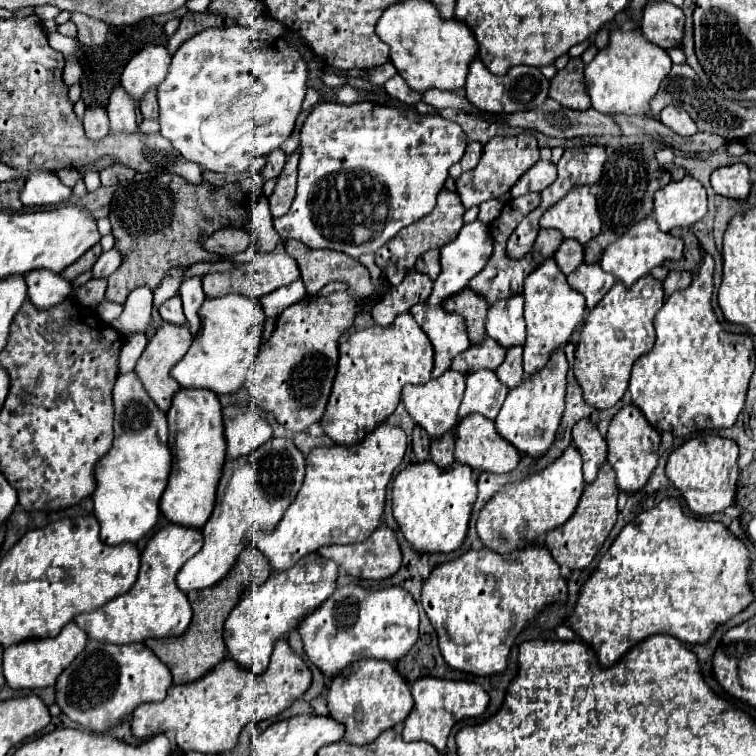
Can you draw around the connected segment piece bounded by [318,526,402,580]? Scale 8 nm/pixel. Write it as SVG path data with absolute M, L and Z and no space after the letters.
M380 526L364 542L332 544L332 546L320 548L318 554L324 556L324 558L332 558L340 568L344 568L352 576L362 576L362 578L372 578L372 580L382 580L382 578L392 576L400 568L400 562L402 562L402 552L400 552L400 546L398 546L396 532L388 526Z

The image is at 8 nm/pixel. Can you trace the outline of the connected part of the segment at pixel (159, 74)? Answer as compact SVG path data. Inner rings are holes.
M144 44L126 64L122 72L122 86L130 96L140 100L144 92L152 86L158 86L168 72L172 56L166 52L166 46Z

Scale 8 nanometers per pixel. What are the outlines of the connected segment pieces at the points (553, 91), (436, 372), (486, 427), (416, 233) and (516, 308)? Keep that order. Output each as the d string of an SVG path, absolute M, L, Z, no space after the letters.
M570 58L566 68L558 70L550 80L550 98L572 110L590 108L590 96L584 84L584 62L582 58Z
M414 304L410 314L416 318L434 346L432 378L438 378L450 368L452 358L470 346L466 324L456 312L446 312L444 308L426 308L426 304Z
M470 414L458 422L454 454L456 454L458 462L464 462L472 468L480 468L480 470L494 472L494 474L506 474L506 472L514 470L520 460L518 450L512 444L506 444L506 440L502 440L502 436L498 436L498 432L494 428L494 420L486 420L486 416L478 416L478 414Z
M442 190L438 194L438 204L436 208L424 216L422 220L418 220L418 224L412 224L410 228L402 228L402 232L398 232L398 236L394 236L394 240L390 240L390 244L386 244L386 248L380 248L376 252L376 264L378 268L386 274L388 282L392 286L398 286L400 280L404 278L406 272L410 272L414 268L414 262L418 260L418 256L422 256L422 252L430 250L430 248L442 248L446 242L454 240L460 232L460 228L464 226L464 216L466 208L460 202L460 196L456 192L450 190Z
M514 296L512 300L498 300L498 304L490 304L488 308L488 316L486 316L486 334L490 338L494 338L498 344L502 344L504 348L516 346L516 344L524 344L526 338L526 324L524 324L524 296Z

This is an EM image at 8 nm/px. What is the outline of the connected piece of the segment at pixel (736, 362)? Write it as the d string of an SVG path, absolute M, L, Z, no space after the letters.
M706 254L704 260L702 260L702 266L698 270L698 276L692 280L692 284L686 290L674 292L672 296L666 298L664 306L660 308L660 312L656 314L656 320L654 320L654 326L656 326L656 344L654 344L654 348L650 352L642 354L634 362L634 366L632 366L632 376L630 376L630 386L628 386L630 402L636 404L644 412L644 416L650 420L650 424L654 424L658 430L670 430L674 434L674 438L686 438L692 432L702 432L702 430L730 428L736 422L736 418L742 412L742 408L744 408L744 398L746 398L748 382L750 382L750 376L754 372L754 344L752 344L752 338L748 334L732 334L732 332L726 332L722 328L722 324L718 322L718 318L714 314L714 308L712 308L712 292L714 292L714 258L710 254Z

